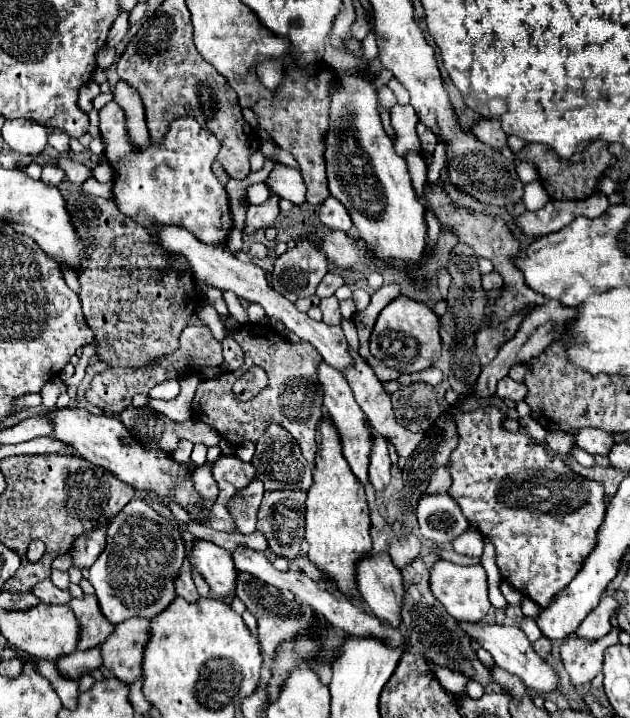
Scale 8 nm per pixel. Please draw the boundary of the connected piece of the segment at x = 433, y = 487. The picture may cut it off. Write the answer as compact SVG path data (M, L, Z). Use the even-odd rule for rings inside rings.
M439 467L439 469L433 473L427 491L429 491L429 493L441 493L441 491L447 491L449 487L451 487L449 471L445 471L445 467Z

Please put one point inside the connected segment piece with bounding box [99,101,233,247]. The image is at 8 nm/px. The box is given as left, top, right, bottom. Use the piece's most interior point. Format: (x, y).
(169, 184)

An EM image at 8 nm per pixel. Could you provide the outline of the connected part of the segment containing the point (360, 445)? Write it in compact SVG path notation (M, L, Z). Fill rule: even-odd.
M321 363L319 367L319 379L321 379L321 385L323 385L323 407L327 411L327 417L329 421L333 423L333 427L337 429L339 433L339 441L341 441L341 447L343 447L343 457L347 459L351 471L355 473L355 477L361 481L361 483L367 483L367 467L369 467L369 455L371 455L371 447L373 447L373 435L371 435L371 427L369 427L369 421L367 421L367 415L361 411L361 407L357 405L355 397L353 397L353 391L345 379L345 375L333 367L329 367L327 363Z

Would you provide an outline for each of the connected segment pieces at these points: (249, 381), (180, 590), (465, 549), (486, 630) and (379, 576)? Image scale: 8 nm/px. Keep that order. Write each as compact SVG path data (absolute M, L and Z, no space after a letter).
M253 367L241 379L237 379L233 389L235 389L237 399L249 401L249 399L253 399L265 387L265 383L267 383L265 371L261 371L261 367Z
M185 563L179 571L179 577L175 579L175 591L179 597L187 599L189 603L195 603L199 599L199 593L197 593L197 587L193 583L193 577L191 577L191 571L189 571L189 563Z
M469 529L465 531L465 535L459 535L455 541L453 541L453 549L459 553L459 555L467 555L467 557L479 557L481 555L481 535L475 531L475 529Z
M459 621L459 627L465 631L465 635L469 635L471 641L477 641L483 649L487 649L501 669L521 677L527 687L535 689L537 693L553 693L557 689L557 673L553 671L553 667L545 659L541 659L531 649L529 639L525 637L525 633L519 627L481 625L481 623L467 623L467 621Z
M387 553L369 555L357 563L359 591L375 617L391 627L401 627L403 607L403 579Z

